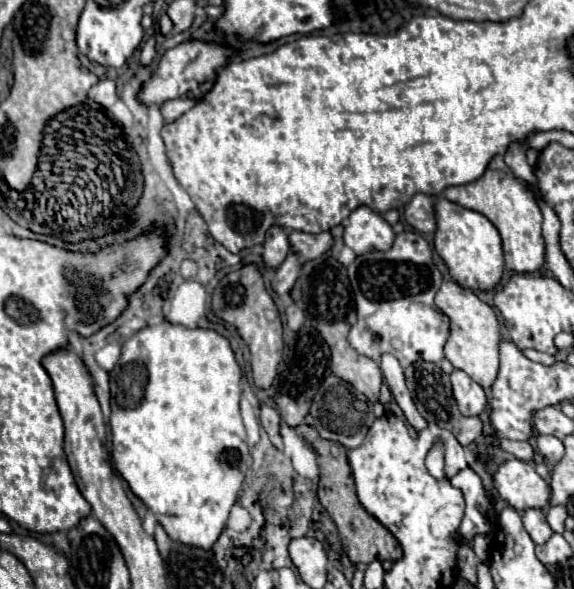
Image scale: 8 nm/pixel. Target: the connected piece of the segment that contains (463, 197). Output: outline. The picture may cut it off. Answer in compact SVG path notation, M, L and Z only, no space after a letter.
M495 156L479 180L463 186L449 186L443 194L447 200L463 208L475 210L491 220L491 224L499 230L499 236L503 240L505 268L515 272L537 272L541 268L541 264L545 262L545 242L541 236L541 222L543 222L541 210L535 202L533 190L511 174L511 170L503 162L503 156Z

